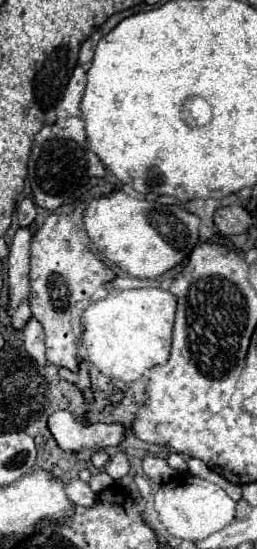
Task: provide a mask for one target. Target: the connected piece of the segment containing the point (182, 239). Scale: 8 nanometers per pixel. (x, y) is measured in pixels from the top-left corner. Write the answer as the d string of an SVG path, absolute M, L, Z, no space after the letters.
M120 190L94 198L84 210L84 228L94 248L100 254L104 254L110 262L114 262L122 272L136 278L156 278L166 270L174 268L176 264L180 264L198 242L198 226L200 226L200 218L180 206L162 206L158 202L130 198Z

